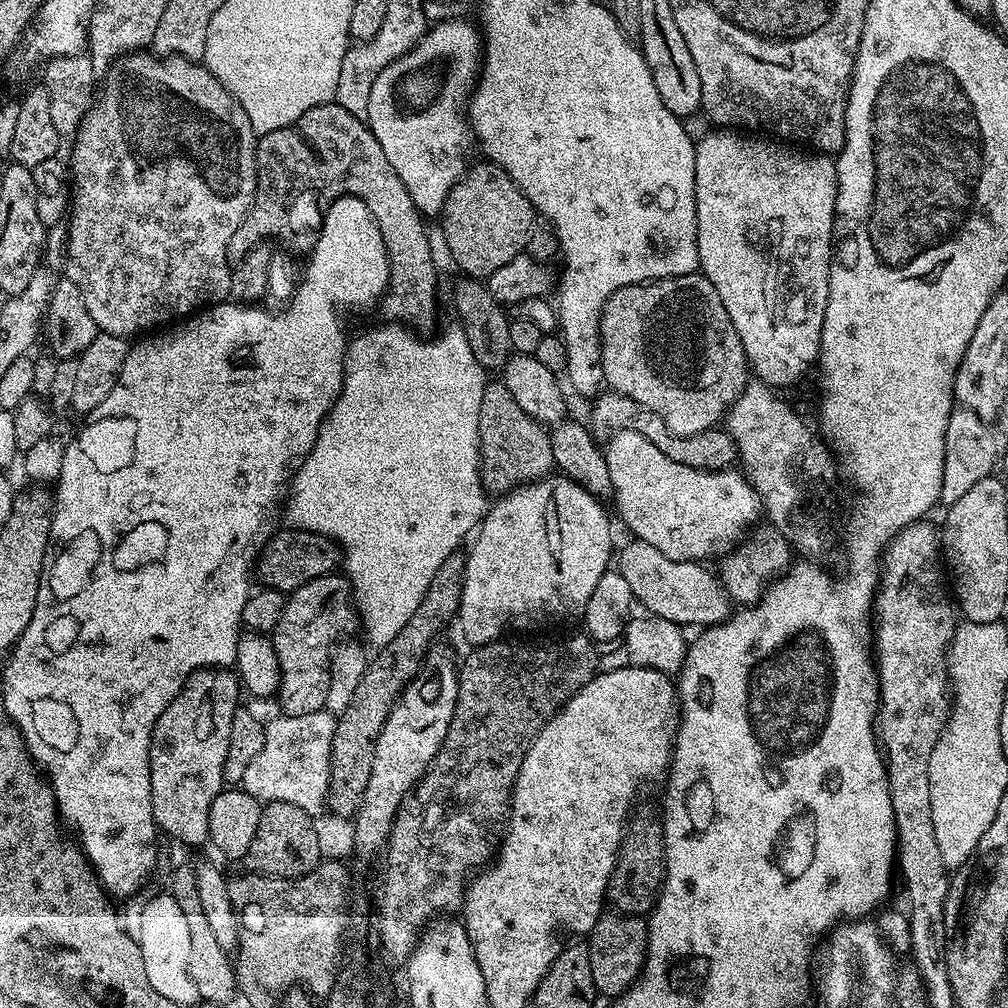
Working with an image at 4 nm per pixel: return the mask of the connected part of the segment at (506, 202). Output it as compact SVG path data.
M483 163L452 185L442 209L444 240L457 266L476 278L491 276L494 270L521 255L538 224L536 209L515 180L497 164Z

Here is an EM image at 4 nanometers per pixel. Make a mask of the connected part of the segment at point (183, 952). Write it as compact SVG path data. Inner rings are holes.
M171 894L156 896L144 904L140 912L139 946L142 962L146 966L146 978L150 986L162 999L174 1002L178 1006L197 1003L200 1000L198 990L194 990L194 982L188 977L190 966L190 930L186 923L186 914L182 914L182 906L174 902Z

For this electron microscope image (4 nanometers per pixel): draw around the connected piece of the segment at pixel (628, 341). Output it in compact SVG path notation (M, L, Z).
M700 275L665 276L663 278L649 279L647 281L649 284L647 282L628 284L624 288L619 288L611 296L608 303L604 306L604 311L600 313L600 369L604 371L604 380L607 387L611 391L615 391L617 388L624 388L624 393L632 392L632 396L636 396L633 401L636 404L638 401L644 400L644 405L652 404L652 408L660 408L660 412L664 412L664 416L668 416L668 422L665 426L672 424L668 432L675 437L681 438L695 438L700 432L715 429L725 419L726 413L732 407L736 397L740 395L750 380L748 355L744 352L743 346L740 345L740 336L728 316L726 302L722 297L721 289L719 287L716 289L706 277Z

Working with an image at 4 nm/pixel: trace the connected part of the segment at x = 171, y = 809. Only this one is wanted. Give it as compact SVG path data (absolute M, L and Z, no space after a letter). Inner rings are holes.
M200 670L192 674L172 701L172 716L163 716L164 720L158 717L152 728L152 741L148 744L152 813L157 829L163 835L165 832L184 844L209 843L210 806L226 784L224 768L216 768L212 752L192 736L188 716L196 716L196 720L200 720L200 728L204 728L212 716L216 716L216 720L224 720L224 716L228 716L228 704L234 704L232 682L235 678L228 670ZM208 708L212 708L212 716L208 716Z

